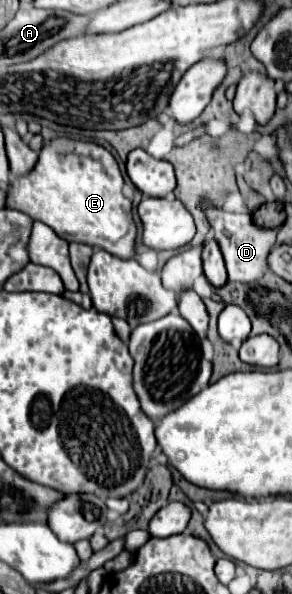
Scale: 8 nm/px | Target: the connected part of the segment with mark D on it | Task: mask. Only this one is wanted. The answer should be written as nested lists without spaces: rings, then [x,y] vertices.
[[[204,205],[204,213],[212,227],[212,235],[220,245],[228,271],[228,281],[238,281],[238,283],[258,281],[268,267],[268,253],[272,253],[276,245],[276,233],[270,229],[256,227],[252,223],[250,213],[228,213],[224,209],[212,209],[212,205]]]

